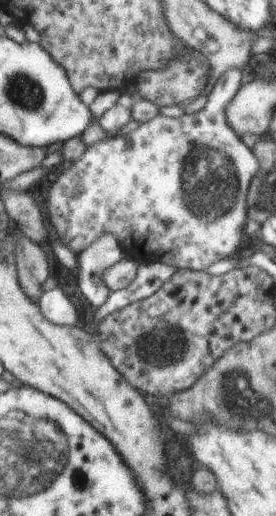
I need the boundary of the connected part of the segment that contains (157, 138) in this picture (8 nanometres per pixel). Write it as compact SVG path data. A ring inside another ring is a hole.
M228 68L226 72L222 72L216 78L216 82L207 90L206 102L201 110L189 115L183 114L178 118L156 115L152 120L139 124L137 128L134 128L124 137L120 135L106 137L85 147L78 160L75 160L68 169L60 172L60 175L53 183L44 185L46 214L48 214L48 220L52 228L56 230L58 240L61 243L63 242L66 248L76 255L87 246L90 246L90 242L96 240L102 232L109 231L116 236L118 244L120 244L126 255L138 260L140 263L150 261L166 262L166 264L172 264L176 269L188 268L188 270L205 272L213 271L218 260L226 260L231 263L234 258L249 253L257 244L248 245L248 237L250 236L244 234L244 225L252 220L252 216L249 215L247 196L248 188L251 187L251 180L254 178L256 171L260 170L260 162L255 153L252 152L252 148L248 148L242 142L244 136L236 136L236 133L228 126L226 118L224 118L224 108L232 100L232 96L235 96L236 91L239 90L246 78L247 74L245 72L241 72L236 68Z

